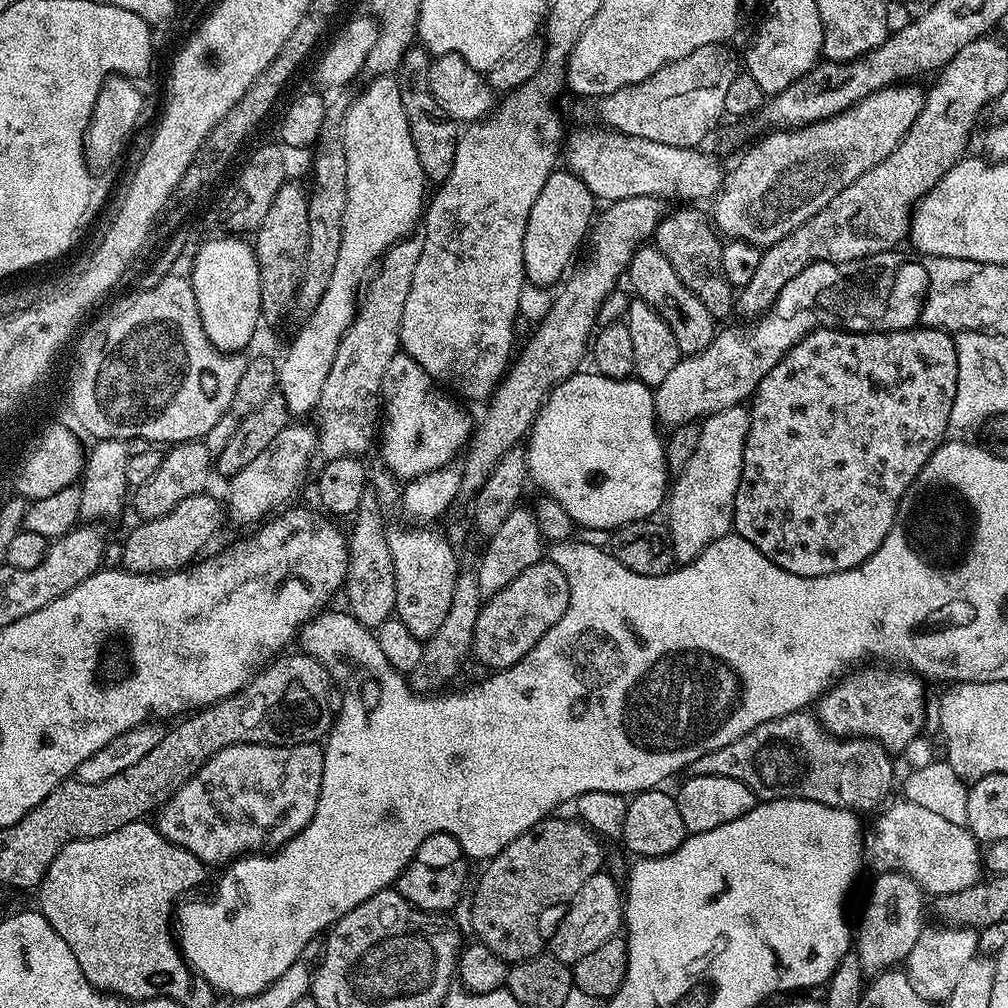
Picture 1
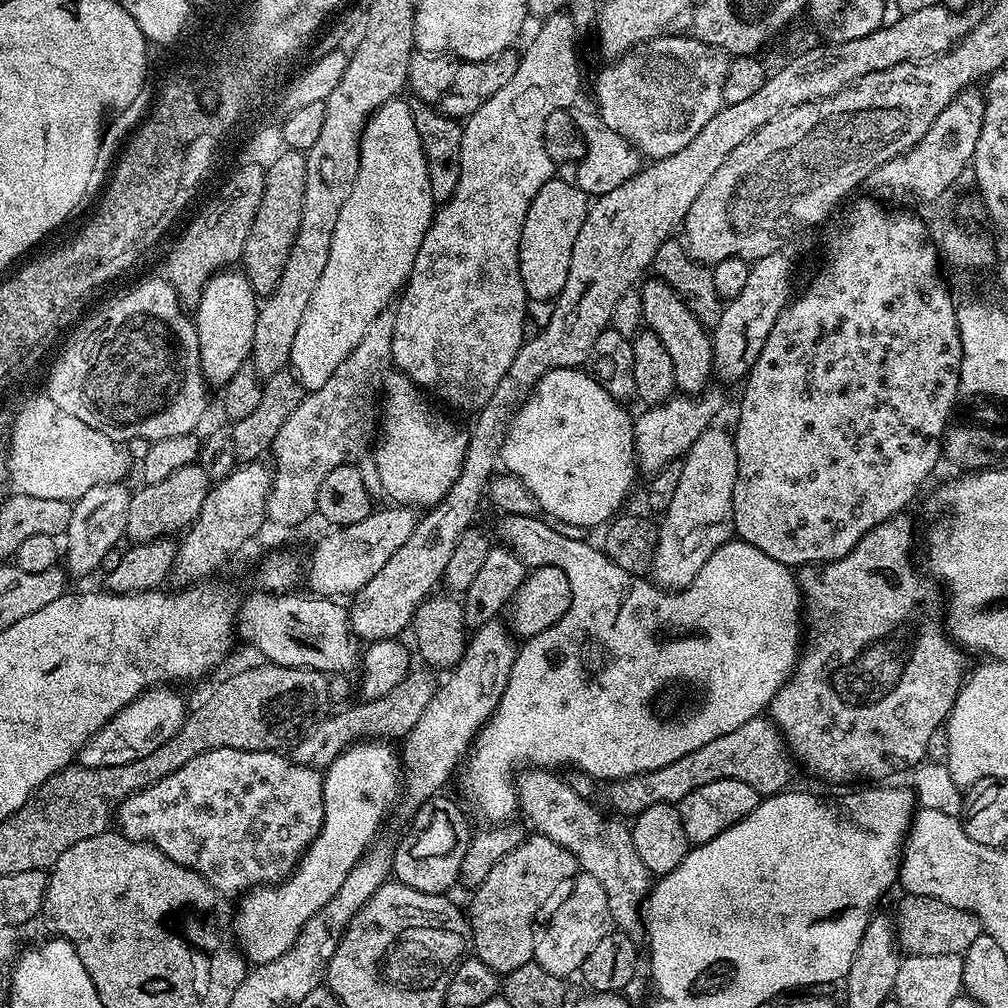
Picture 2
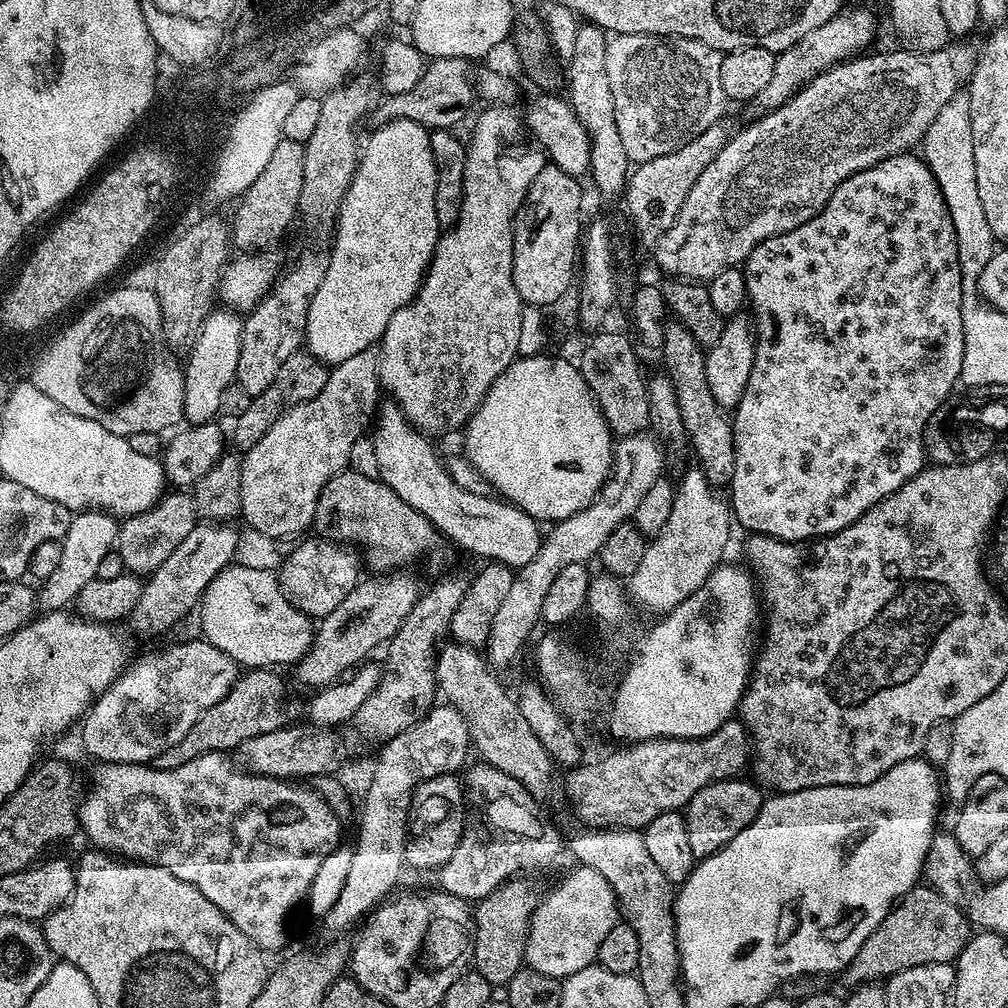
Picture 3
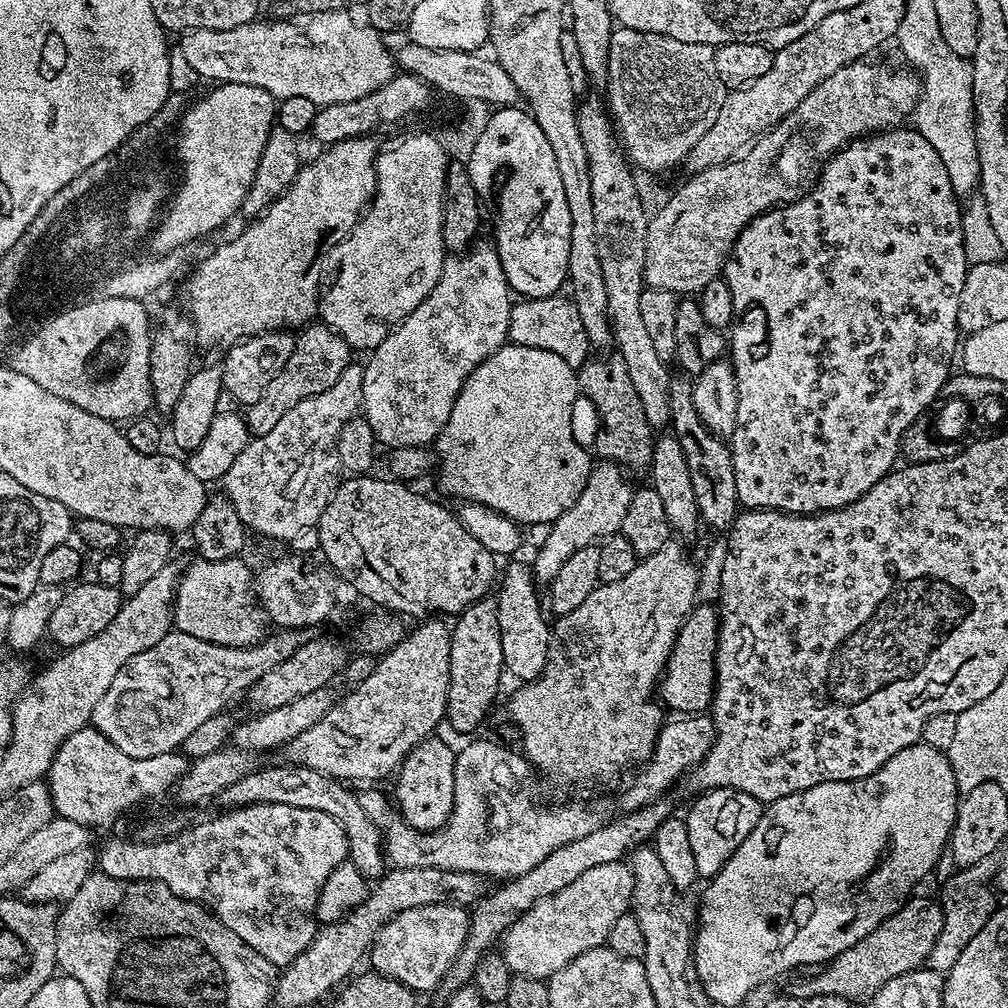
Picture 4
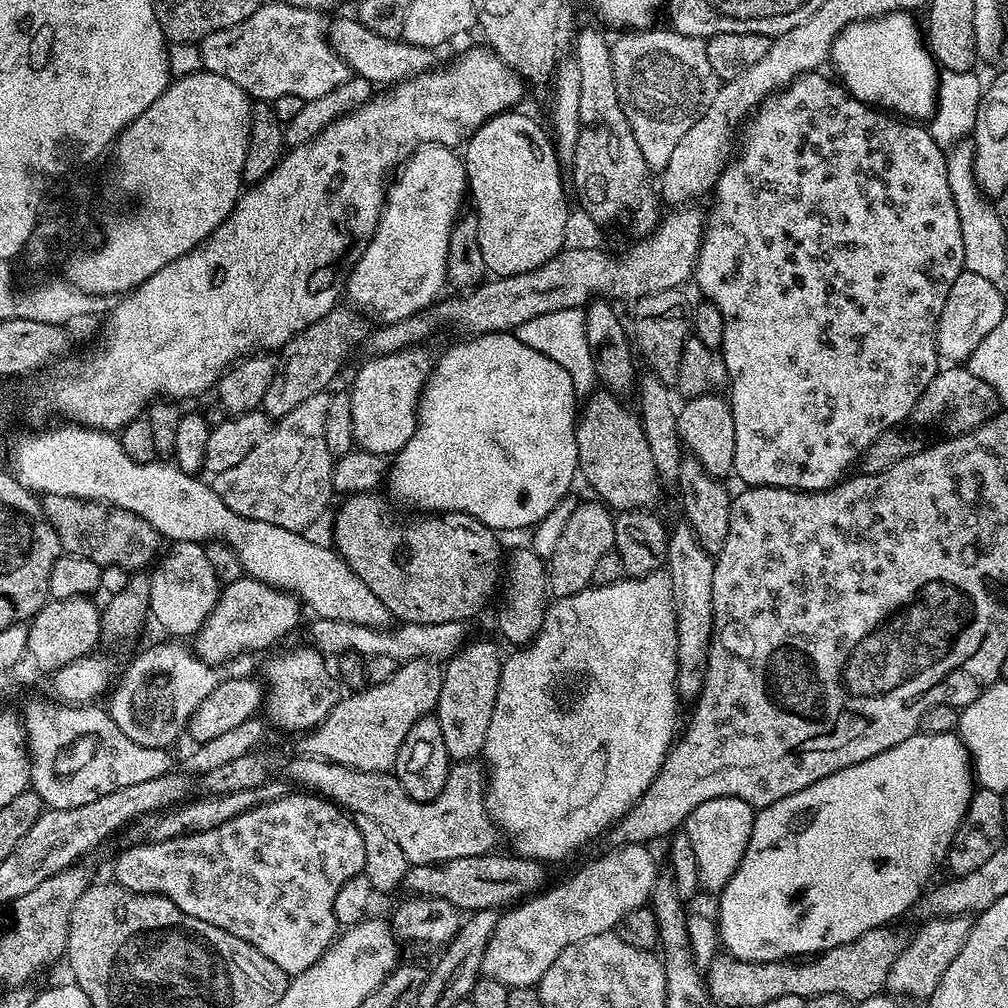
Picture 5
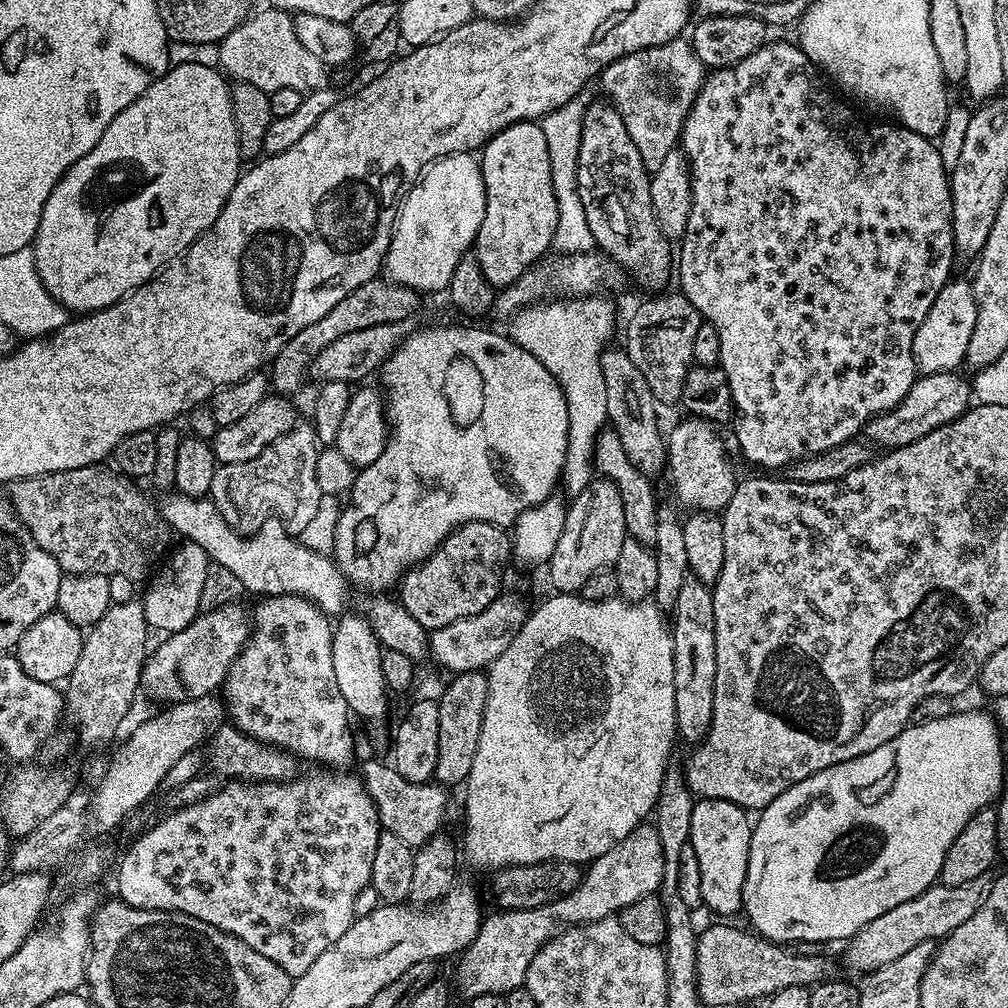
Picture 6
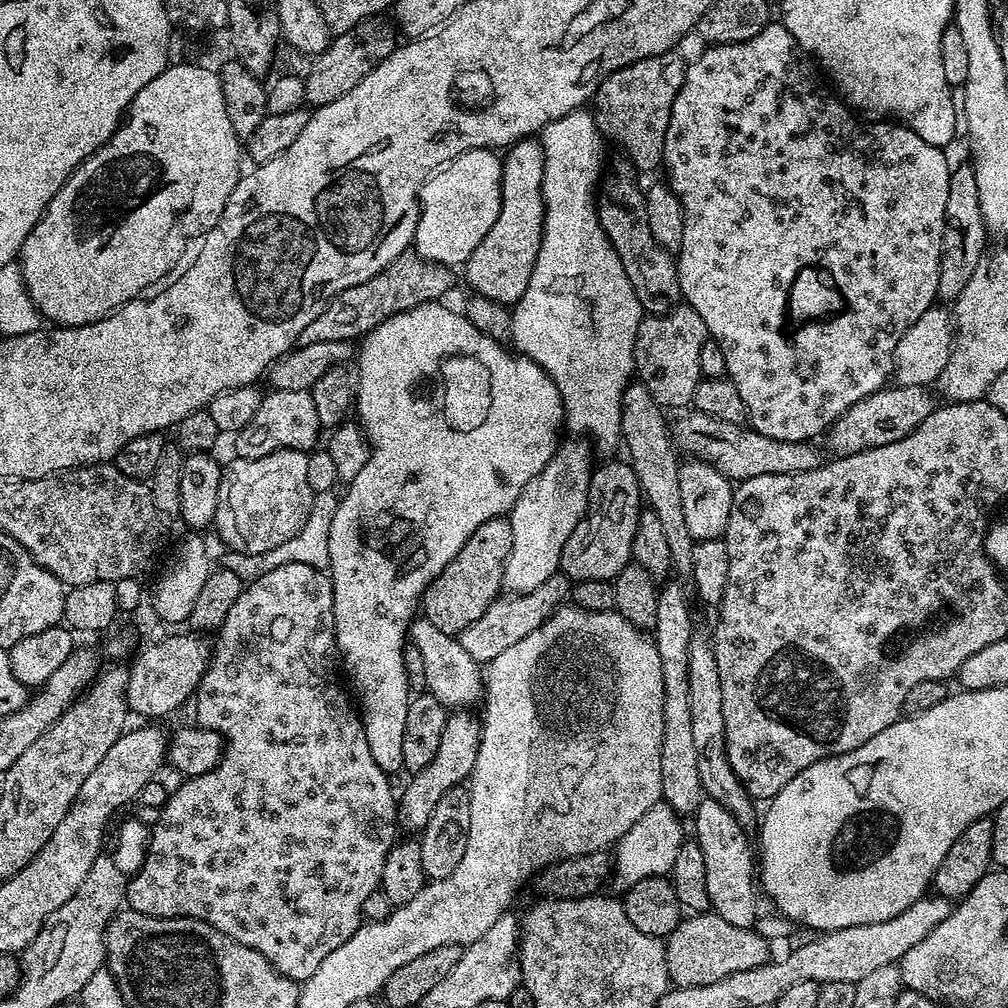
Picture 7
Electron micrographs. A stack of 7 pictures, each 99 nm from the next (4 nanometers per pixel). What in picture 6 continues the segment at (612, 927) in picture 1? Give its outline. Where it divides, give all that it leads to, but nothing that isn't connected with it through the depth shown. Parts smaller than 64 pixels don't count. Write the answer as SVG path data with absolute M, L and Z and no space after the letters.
M645 822L622 838L622 842L606 850L606 854L591 861L581 875L578 887L570 890L570 894L562 899L553 904L543 904L540 908L496 910L493 916L485 915L474 942L464 949L458 960L460 969L456 972L456 984L461 994L464 998L495 992L507 994L521 987L534 956L542 950L546 941L557 935L561 926L579 926L616 916L623 908L630 906L630 902L659 893L663 870L664 856L659 831L651 823Z

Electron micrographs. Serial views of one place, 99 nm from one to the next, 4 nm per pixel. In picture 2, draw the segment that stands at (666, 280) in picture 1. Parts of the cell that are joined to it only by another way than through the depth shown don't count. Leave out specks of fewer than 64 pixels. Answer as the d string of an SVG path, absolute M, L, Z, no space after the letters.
M645 279L638 288L642 298L644 323L651 332L658 334L658 338L662 338L662 346L666 346L666 351L670 353L670 362L674 362L674 378L676 379L677 389L684 394L699 394L709 387L710 381L708 379L713 379L714 376L712 338L709 329L704 328L702 322L698 322L698 318L694 318L694 314L690 314L690 306L686 306L683 298L674 294L674 290L670 290L670 286L665 280L648 279Z

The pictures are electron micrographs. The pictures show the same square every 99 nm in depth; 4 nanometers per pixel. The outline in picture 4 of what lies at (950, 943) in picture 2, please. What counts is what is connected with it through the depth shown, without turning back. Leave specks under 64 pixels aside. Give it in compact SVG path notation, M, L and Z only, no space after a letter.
M913 895L904 901L904 905L890 918L886 918L866 938L854 942L850 950L842 950L823 965L813 976L805 980L796 980L790 988L791 995L799 1000L809 1000L811 996L818 994L835 994L838 998L846 998L853 1002L867 1002L872 999L890 978L898 978L898 974L913 972L927 961L930 950L934 948L934 942L938 940L938 934L942 932L942 910L935 899L928 896Z

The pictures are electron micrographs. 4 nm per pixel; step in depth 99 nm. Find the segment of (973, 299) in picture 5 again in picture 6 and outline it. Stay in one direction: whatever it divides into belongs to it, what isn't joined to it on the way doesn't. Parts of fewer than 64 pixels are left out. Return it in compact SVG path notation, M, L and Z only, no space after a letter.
M949 279L942 290L938 290L938 298L934 298L934 306L930 306L930 314L922 318L922 326L918 326L918 334L914 334L912 353L916 359L917 373L929 376L939 372L955 372L965 363L966 346L970 346L970 336L974 334L974 326L978 322L978 306L974 298L974 290L967 279Z

